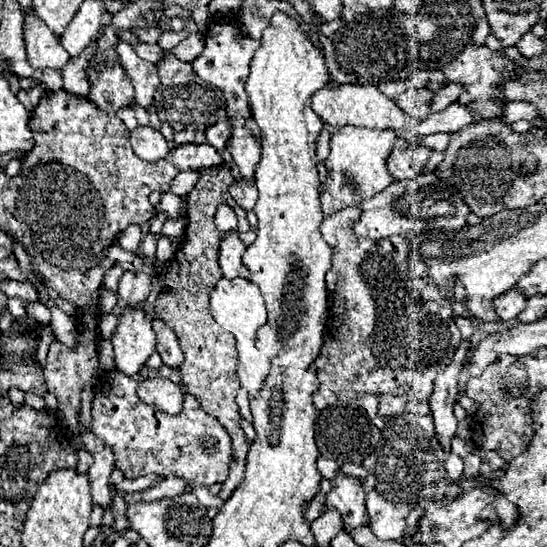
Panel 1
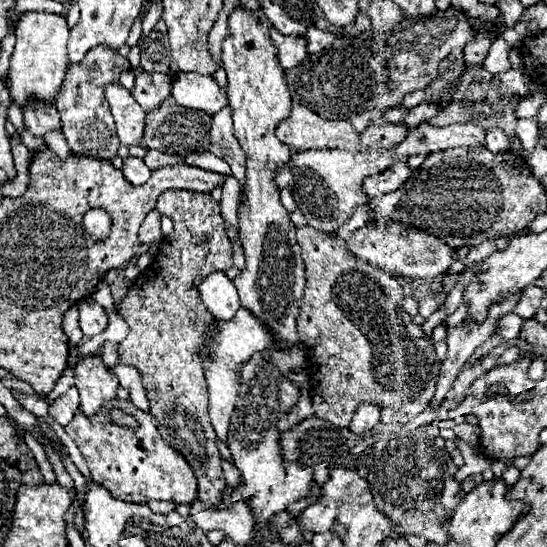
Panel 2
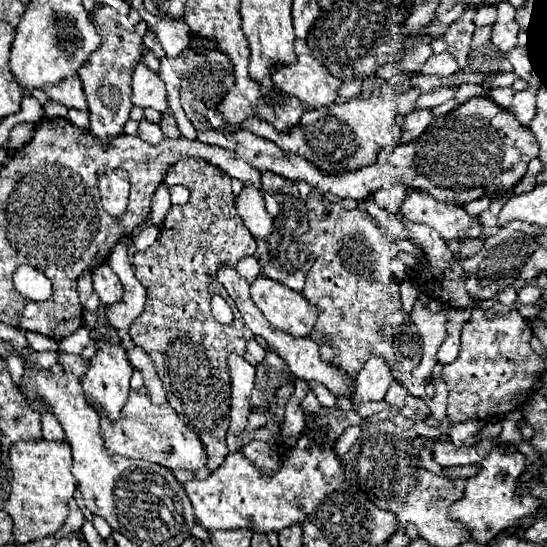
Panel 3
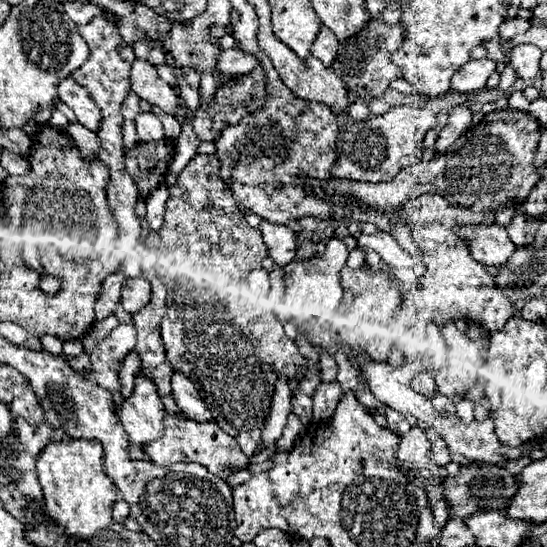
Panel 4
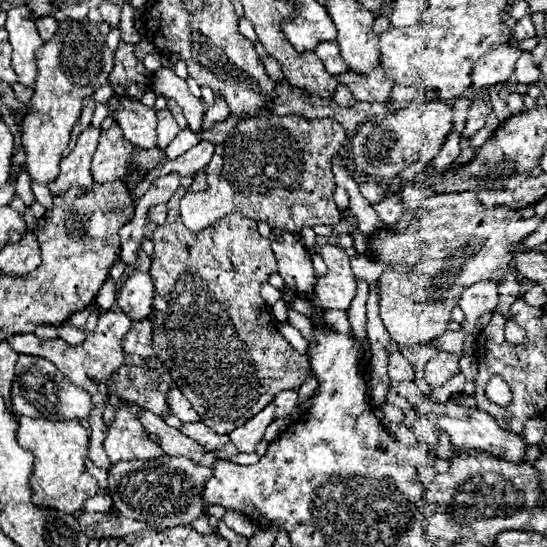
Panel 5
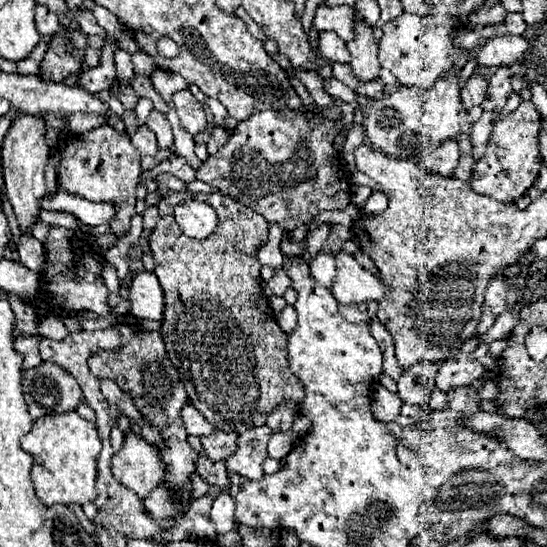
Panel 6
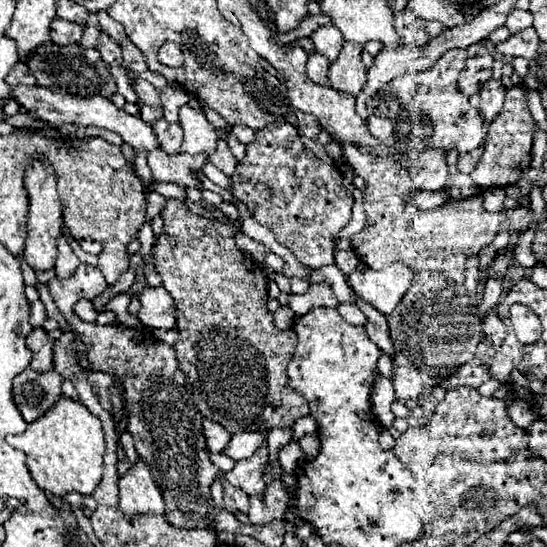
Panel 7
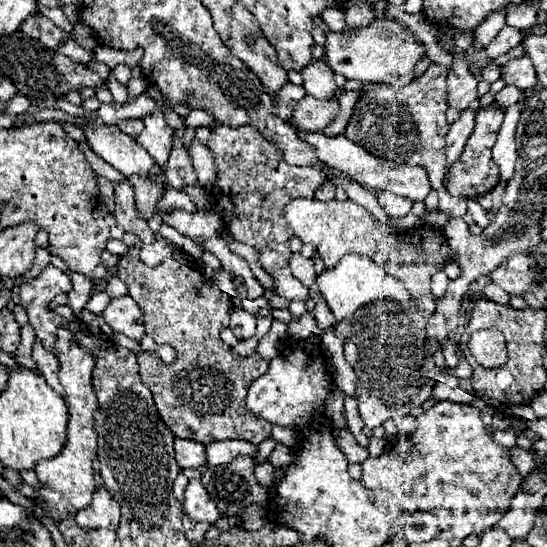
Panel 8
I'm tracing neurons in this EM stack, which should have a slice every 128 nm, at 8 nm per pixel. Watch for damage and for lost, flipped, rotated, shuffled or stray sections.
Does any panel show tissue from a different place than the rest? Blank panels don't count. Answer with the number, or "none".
none

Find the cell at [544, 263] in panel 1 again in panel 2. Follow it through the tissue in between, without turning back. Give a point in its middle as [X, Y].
[530, 302]

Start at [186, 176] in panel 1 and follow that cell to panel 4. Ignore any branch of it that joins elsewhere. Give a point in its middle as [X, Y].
[156, 205]

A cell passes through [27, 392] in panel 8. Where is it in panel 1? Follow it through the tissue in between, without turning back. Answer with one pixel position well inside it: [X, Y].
[60, 514]

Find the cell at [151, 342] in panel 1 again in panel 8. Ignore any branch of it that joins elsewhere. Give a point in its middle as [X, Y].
[106, 511]

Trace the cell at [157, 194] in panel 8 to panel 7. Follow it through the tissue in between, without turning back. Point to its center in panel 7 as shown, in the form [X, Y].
[183, 170]

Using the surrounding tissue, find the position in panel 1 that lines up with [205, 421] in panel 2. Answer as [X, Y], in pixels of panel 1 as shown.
[239, 395]

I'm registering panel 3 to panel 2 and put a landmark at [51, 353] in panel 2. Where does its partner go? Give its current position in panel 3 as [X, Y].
[69, 316]

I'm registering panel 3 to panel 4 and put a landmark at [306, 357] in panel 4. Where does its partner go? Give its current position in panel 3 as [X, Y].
[276, 363]

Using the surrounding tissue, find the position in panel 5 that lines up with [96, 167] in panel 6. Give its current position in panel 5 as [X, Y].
[111, 163]

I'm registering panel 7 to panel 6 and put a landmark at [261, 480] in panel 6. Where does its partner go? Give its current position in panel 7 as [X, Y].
[268, 484]

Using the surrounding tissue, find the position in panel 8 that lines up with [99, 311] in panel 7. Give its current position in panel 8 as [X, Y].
[62, 307]

